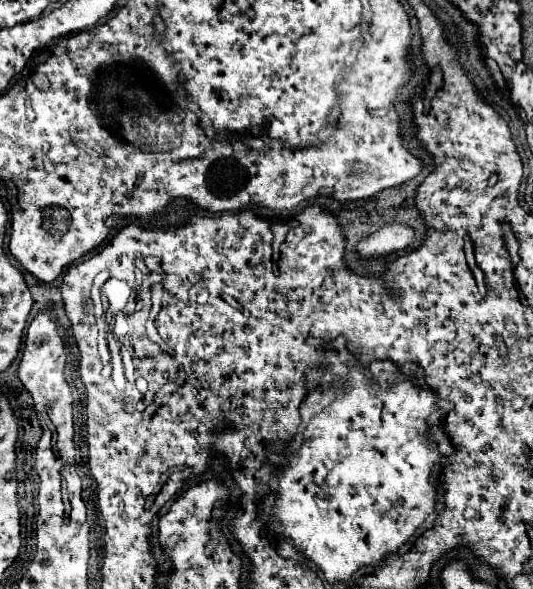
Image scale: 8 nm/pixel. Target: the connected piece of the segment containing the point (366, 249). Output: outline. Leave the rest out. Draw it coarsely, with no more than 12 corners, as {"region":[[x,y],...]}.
{"region":[[386,225],[366,237],[360,255],[402,251],[414,241],[412,229]]}

